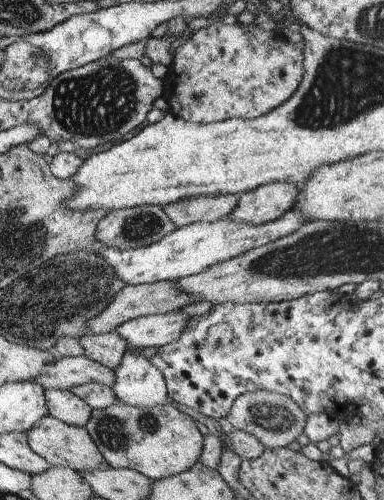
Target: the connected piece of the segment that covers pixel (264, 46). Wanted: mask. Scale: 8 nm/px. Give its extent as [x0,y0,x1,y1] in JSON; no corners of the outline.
[162,21,304,125]

